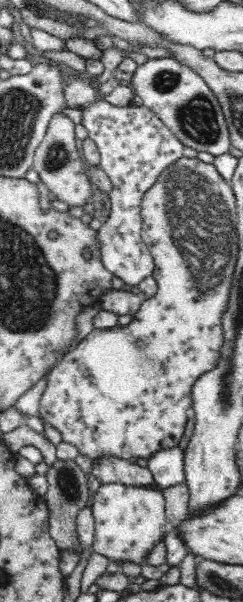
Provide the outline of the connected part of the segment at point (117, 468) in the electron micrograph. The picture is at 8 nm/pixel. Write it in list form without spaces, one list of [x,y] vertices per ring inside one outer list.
[[[96,460],[93,461],[93,475],[101,484],[117,482],[124,486],[159,486],[152,476],[150,469],[140,467],[134,462],[120,460]]]

